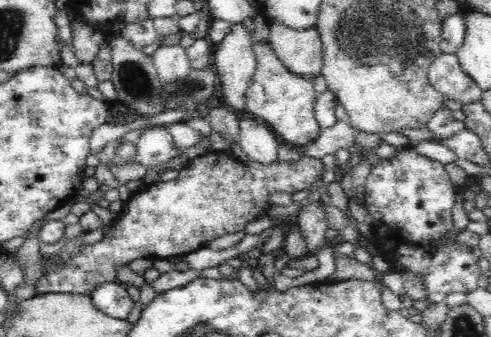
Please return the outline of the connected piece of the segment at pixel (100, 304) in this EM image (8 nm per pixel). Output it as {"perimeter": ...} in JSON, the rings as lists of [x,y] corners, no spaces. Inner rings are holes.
{"perimeter":[[[118,281],[97,284],[91,291],[91,300],[94,306],[115,319],[127,320],[127,315],[131,311],[134,302],[127,293],[125,285]]]}

